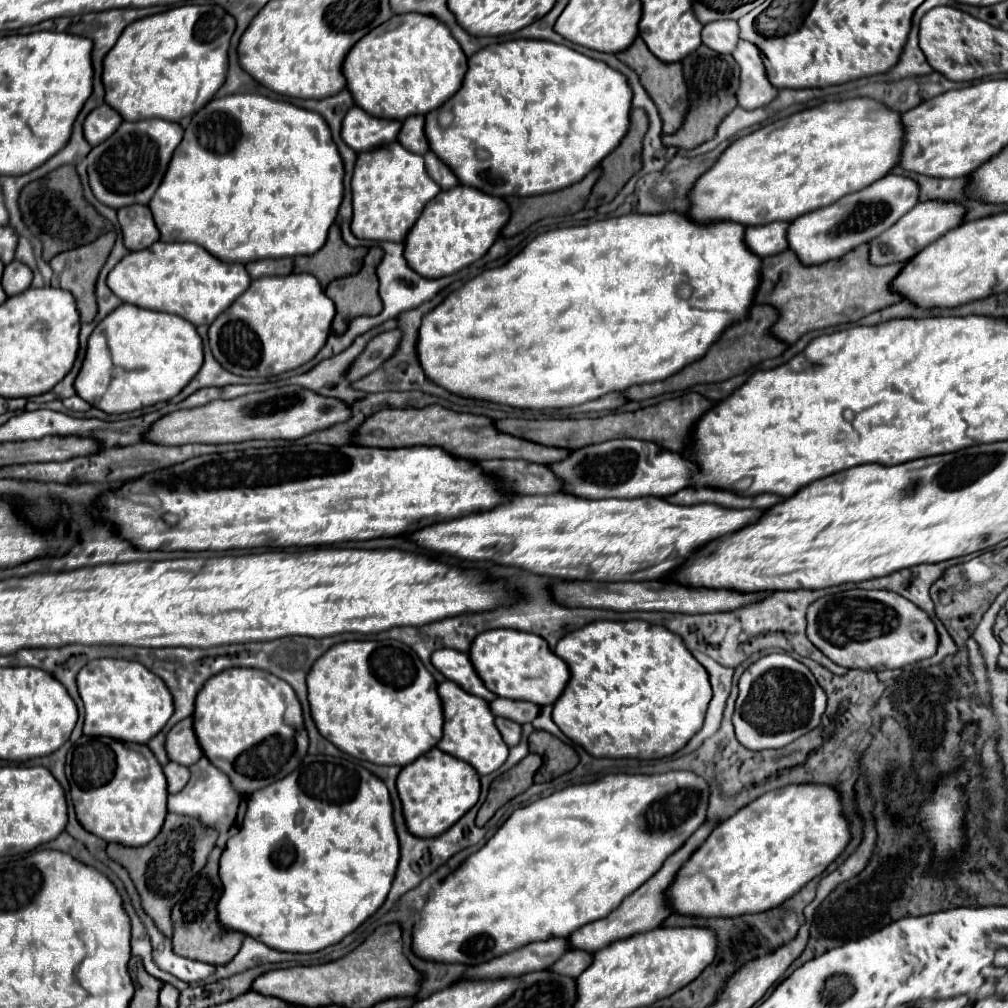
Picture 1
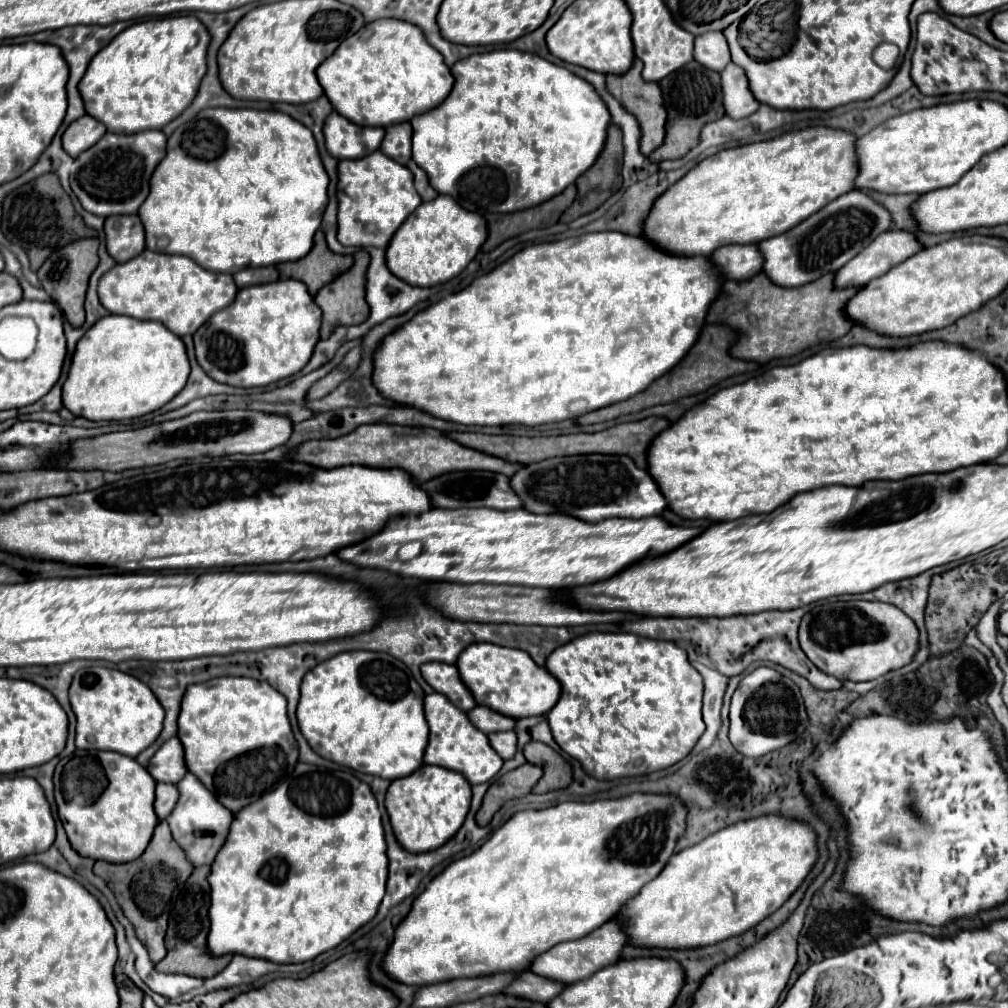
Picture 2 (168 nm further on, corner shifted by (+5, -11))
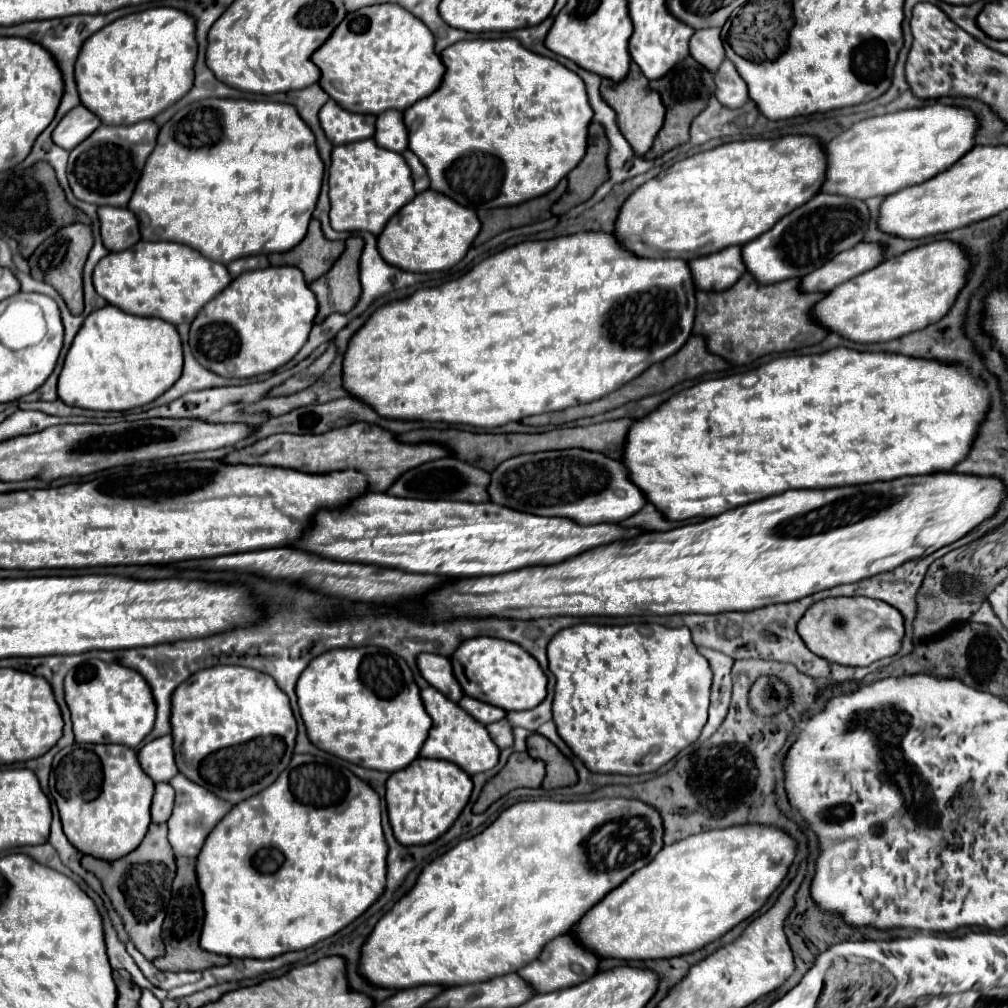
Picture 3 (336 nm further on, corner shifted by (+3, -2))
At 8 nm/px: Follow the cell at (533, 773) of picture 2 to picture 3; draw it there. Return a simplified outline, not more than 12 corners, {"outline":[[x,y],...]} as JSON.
{"outline":[[512,752],[508,764],[486,782],[474,812],[514,788],[538,788],[544,762]]}

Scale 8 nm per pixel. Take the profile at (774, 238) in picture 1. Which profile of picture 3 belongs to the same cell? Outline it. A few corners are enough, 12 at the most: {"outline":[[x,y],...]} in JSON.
{"outline":[[742,246],[688,262],[696,288],[726,290],[744,272]]}

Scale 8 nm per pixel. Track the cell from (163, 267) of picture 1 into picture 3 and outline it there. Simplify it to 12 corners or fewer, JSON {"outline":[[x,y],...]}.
{"outline":[[140,240],[94,270],[108,304],[176,326],[232,276],[178,242]]}

